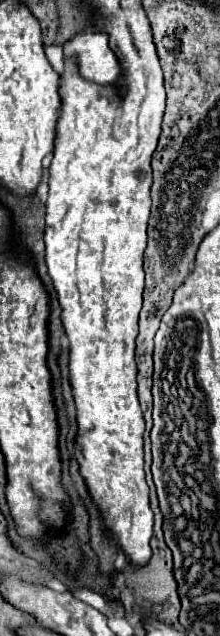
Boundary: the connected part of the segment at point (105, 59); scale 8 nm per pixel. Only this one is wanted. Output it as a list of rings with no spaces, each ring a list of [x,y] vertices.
[[[83,31],[79,35],[75,35],[71,41],[67,41],[63,45],[65,55],[73,55],[73,51],[79,57],[79,71],[87,81],[99,83],[99,85],[115,85],[117,79],[121,77],[121,67],[119,61],[115,57],[115,53],[109,49],[107,45],[107,35],[99,35],[99,33],[91,33],[91,31]]]

